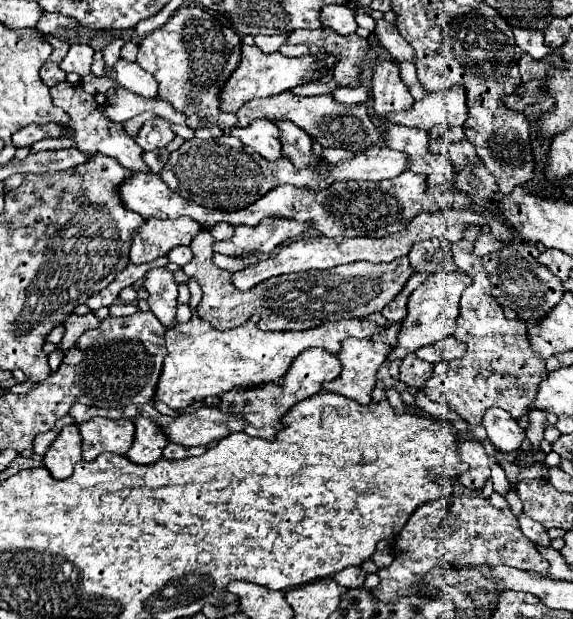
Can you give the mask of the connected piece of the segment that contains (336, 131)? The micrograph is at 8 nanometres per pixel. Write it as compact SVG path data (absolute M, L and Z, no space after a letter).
M281 93L281 95L273 95L269 99L253 99L237 111L237 117L239 117L241 127L249 125L251 121L255 121L259 117L265 117L271 121L293 121L311 139L319 141L321 147L341 147L351 153L359 153L359 151L365 151L373 145L383 143L383 133L373 125L363 103L343 105L343 103L337 103L333 99L333 95L297 97L293 93Z

